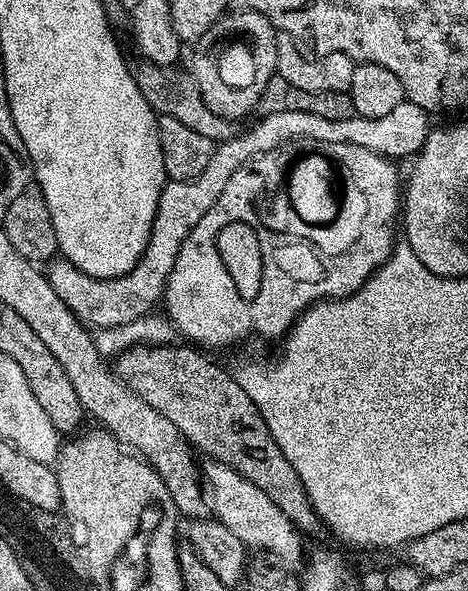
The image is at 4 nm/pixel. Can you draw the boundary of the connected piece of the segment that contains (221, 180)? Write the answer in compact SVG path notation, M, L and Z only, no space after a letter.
M404 101L392 109L384 117L366 119L355 115L352 119L332 121L328 117L316 117L316 113L268 113L255 118L255 123L247 131L239 130L230 139L217 144L212 153L212 161L208 161L208 169L200 173L200 177L188 181L169 180L160 193L160 201L156 205L156 217L152 221L150 240L140 257L140 261L127 275L115 279L93 279L88 273L76 269L66 259L58 257L49 264L48 278L52 289L68 305L79 323L87 328L110 327L117 329L120 325L128 325L128 321L136 321L140 317L151 314L154 307L166 294L166 282L172 273L172 265L176 265L176 253L180 253L180 245L184 245L184 237L196 229L200 217L212 209L214 202L220 197L222 187L228 185L228 177L240 169L248 161L256 157L265 157L272 149L287 146L286 139L314 139L319 143L351 143L360 145L360 149L368 149L377 155L384 155L391 161L399 161L405 155L417 156L421 151L428 133L432 129L431 116L420 105Z

